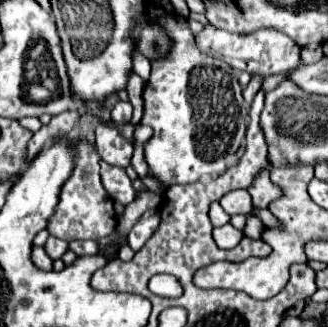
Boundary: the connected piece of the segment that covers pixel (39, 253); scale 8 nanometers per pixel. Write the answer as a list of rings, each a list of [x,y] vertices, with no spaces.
[[[33,247],[31,259],[33,259],[33,263],[35,263],[39,269],[43,269],[43,271],[51,271],[51,269],[53,269],[53,259],[45,253],[43,247]]]

